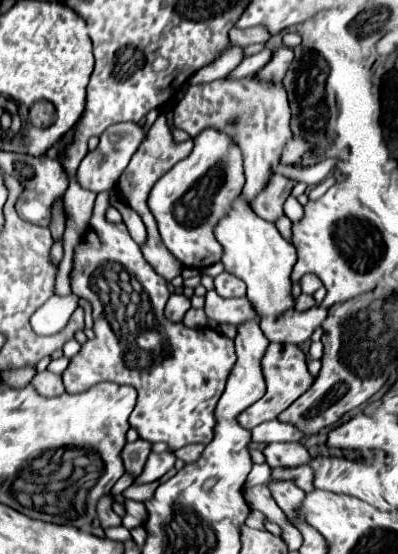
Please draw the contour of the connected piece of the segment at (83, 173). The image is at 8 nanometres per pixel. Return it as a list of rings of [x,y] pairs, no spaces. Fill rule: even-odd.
[[[122,122],[122,124],[114,124],[114,126],[106,128],[106,132],[102,132],[102,136],[100,136],[98,146],[94,150],[90,150],[84,156],[84,160],[80,162],[80,166],[76,170],[78,184],[86,190],[96,192],[96,194],[116,188],[120,174],[124,172],[124,168],[130,162],[132,154],[142,144],[142,138],[144,138],[144,130],[142,130],[140,124],[134,124],[134,122]]]

